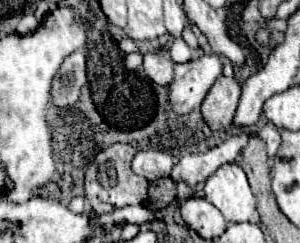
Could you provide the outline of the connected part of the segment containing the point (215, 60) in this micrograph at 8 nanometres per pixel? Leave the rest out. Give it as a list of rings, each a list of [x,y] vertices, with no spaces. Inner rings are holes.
[[[202,54],[184,64],[174,66],[174,82],[170,88],[170,104],[176,114],[188,114],[200,108],[210,86],[222,74],[222,58],[218,54]]]

